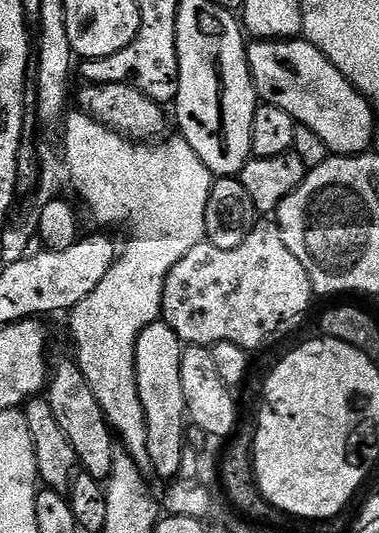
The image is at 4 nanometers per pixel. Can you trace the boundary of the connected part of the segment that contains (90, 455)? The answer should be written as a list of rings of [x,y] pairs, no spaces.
[[[71,356],[60,357],[57,361],[55,358],[51,362],[46,396],[66,439],[70,439],[70,444],[74,447],[83,472],[89,473],[96,481],[107,482],[112,476],[112,464],[118,452],[118,441],[98,399],[94,399],[94,391],[86,375],[82,375],[79,365]]]

